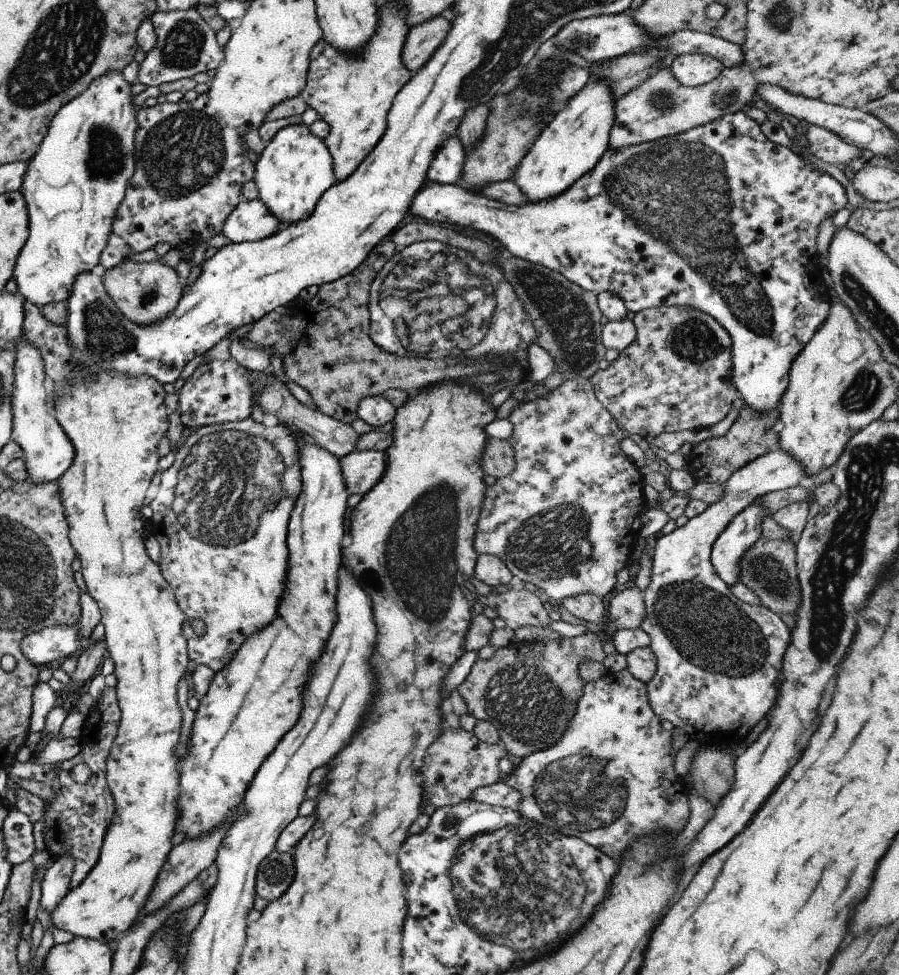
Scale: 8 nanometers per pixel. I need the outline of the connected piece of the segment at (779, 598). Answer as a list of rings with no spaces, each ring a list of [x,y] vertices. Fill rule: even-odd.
[[[761,536],[743,553],[740,563],[740,580],[749,587],[759,598],[765,608],[776,615],[789,613],[794,616],[800,599],[800,588],[796,575],[796,560],[794,551],[794,537],[791,539],[765,540]]]

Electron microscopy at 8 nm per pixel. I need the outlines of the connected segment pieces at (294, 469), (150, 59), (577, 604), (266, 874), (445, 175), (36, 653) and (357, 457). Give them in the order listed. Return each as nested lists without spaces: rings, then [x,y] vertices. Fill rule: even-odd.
[[[250,417],[234,422],[223,422],[221,425],[207,425],[197,427],[193,434],[187,436],[187,440],[181,444],[181,448],[175,454],[174,462],[161,471],[157,494],[148,505],[153,512],[151,523],[153,534],[159,542],[159,571],[165,583],[173,592],[174,600],[185,619],[181,624],[181,632],[186,640],[186,654],[188,659],[197,665],[205,665],[213,673],[219,672],[229,664],[233,654],[239,646],[249,638],[251,634],[257,634],[263,626],[267,626],[275,614],[275,608],[279,604],[279,596],[285,590],[285,574],[287,574],[287,560],[289,552],[286,546],[286,531],[289,516],[295,503],[295,498],[301,492],[301,478],[299,464],[297,464],[297,442],[291,434],[294,429],[281,425],[267,427],[258,424]],[[217,430],[236,430],[263,438],[269,442],[285,466],[281,474],[282,498],[278,500],[273,510],[259,514],[259,524],[254,534],[248,540],[238,544],[222,544],[212,546],[200,542],[187,534],[187,530],[180,526],[172,512],[173,488],[177,484],[177,472],[181,468],[183,458],[187,456],[189,448],[209,432]],[[190,620],[201,620],[205,625],[205,633],[201,636],[194,634]]]
[[[196,9],[155,12],[149,20],[156,36],[155,47],[138,64],[137,80],[143,86],[159,87],[181,79],[192,78],[198,72],[207,72],[220,66],[223,48],[217,45],[215,32],[203,22]]]
[[[585,593],[565,598],[560,602],[571,616],[585,622],[597,624],[600,628],[600,633],[604,630],[605,624],[608,622],[606,619],[606,610],[602,600],[597,596]]]
[[[273,850],[267,854],[257,866],[254,885],[256,897],[267,902],[279,898],[291,884],[294,868],[291,852]]]
[[[456,135],[449,136],[433,154],[427,168],[427,178],[439,184],[457,184],[457,178],[459,178],[460,184],[463,160],[465,160],[465,154],[459,138]]]
[[[55,624],[25,635],[20,640],[21,652],[39,668],[55,666],[81,648],[75,626]]]
[[[355,450],[339,460],[347,494],[365,495],[373,488],[387,466],[384,451]]]

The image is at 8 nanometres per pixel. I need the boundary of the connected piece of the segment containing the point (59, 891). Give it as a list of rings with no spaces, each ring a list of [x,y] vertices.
[[[63,854],[63,856],[54,859],[52,863],[47,870],[43,871],[38,903],[49,915],[69,890],[73,858],[69,854]]]

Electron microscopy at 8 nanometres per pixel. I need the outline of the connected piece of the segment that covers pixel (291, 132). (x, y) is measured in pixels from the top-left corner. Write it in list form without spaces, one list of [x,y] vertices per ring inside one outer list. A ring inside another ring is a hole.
[[[283,126],[259,154],[254,164],[252,182],[257,188],[257,199],[265,204],[269,214],[273,214],[281,226],[289,226],[309,218],[315,202],[335,183],[332,159],[323,139],[313,136],[307,126]]]

